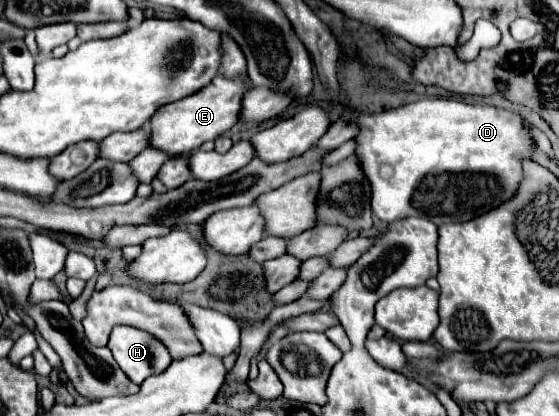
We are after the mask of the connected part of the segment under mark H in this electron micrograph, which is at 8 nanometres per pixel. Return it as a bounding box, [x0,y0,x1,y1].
[107,326,173,384]

